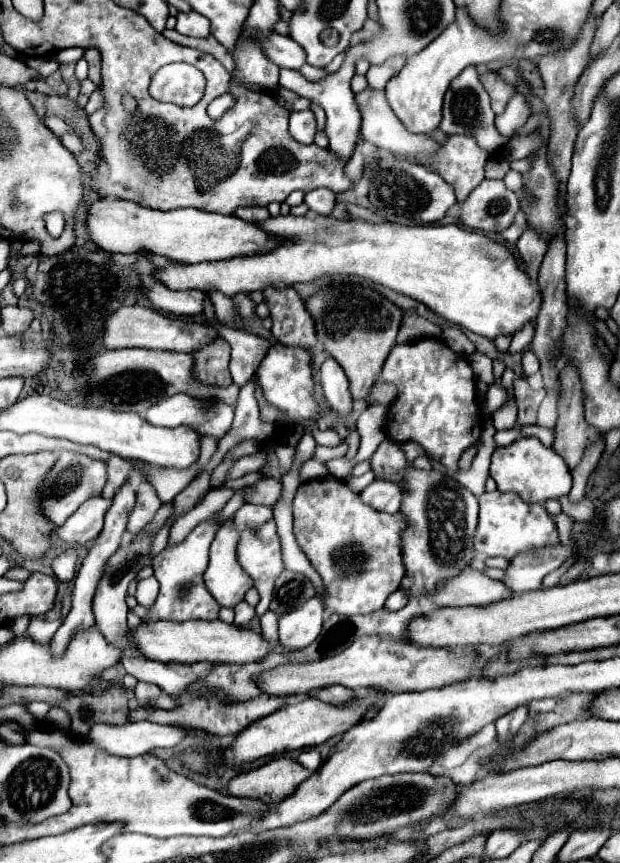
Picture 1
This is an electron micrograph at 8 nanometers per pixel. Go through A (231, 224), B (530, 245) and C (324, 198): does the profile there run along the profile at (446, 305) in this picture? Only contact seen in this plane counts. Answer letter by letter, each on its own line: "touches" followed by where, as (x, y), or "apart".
A: touches (235, 256)
B: touches (526, 272)
C: touches (318, 214)

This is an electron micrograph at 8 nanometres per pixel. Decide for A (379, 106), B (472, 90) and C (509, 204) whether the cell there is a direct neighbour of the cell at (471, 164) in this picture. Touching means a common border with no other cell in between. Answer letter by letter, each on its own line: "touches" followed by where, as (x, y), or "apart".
A: touches (436, 156)
B: touches (474, 140)
C: touches (471, 191)

